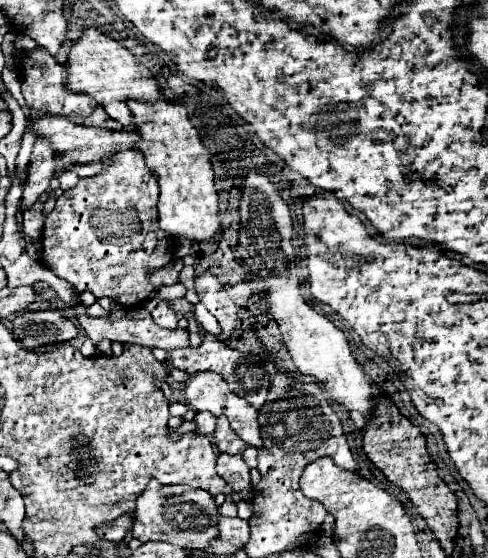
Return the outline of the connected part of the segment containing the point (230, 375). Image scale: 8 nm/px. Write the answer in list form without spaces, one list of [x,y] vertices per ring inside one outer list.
[[[205,335],[203,343],[199,347],[185,347],[185,349],[173,349],[167,351],[167,359],[173,367],[185,371],[185,373],[195,373],[195,371],[215,371],[219,373],[229,389],[239,395],[245,397],[255,409],[259,409],[265,399],[267,399],[267,391],[269,391],[269,371],[263,365],[263,359],[259,355],[253,353],[243,353],[243,351],[235,351],[229,345],[225,345],[223,341],[219,341],[215,335]]]

